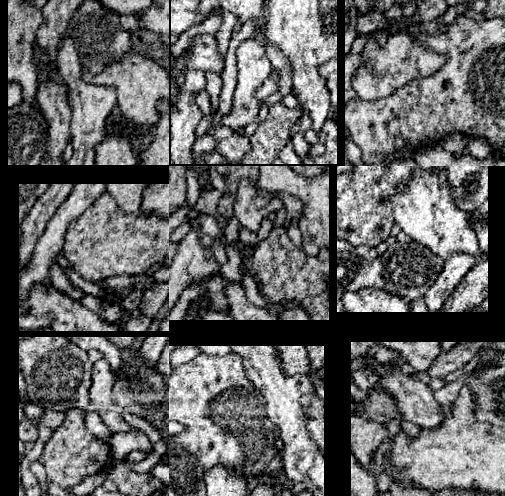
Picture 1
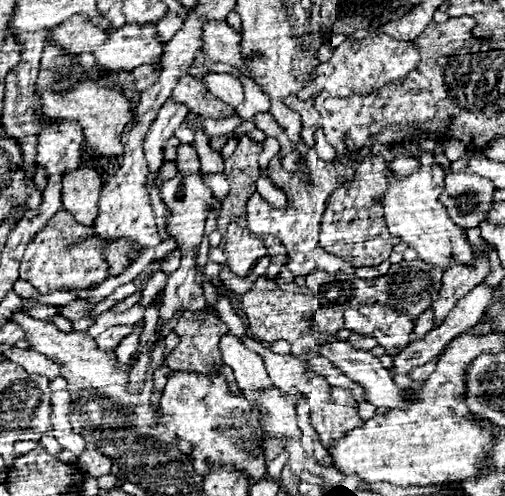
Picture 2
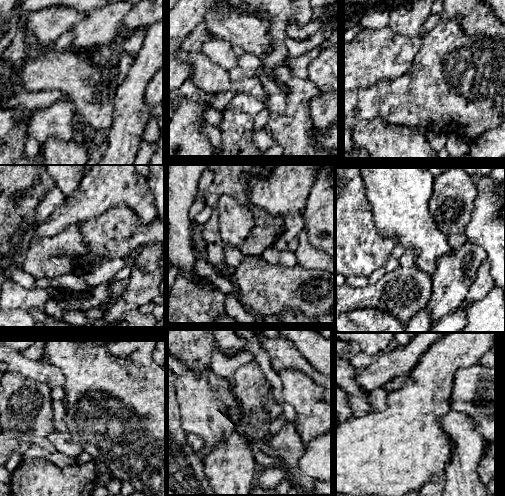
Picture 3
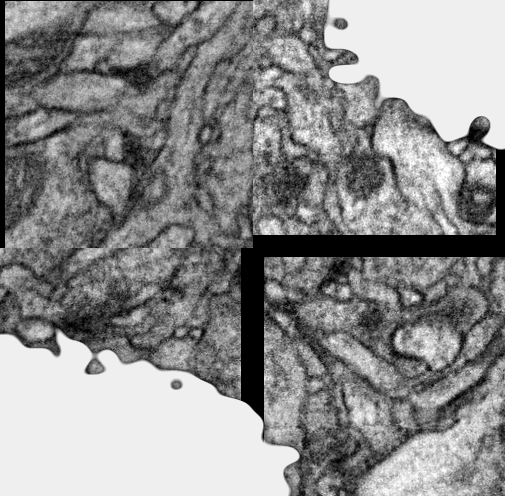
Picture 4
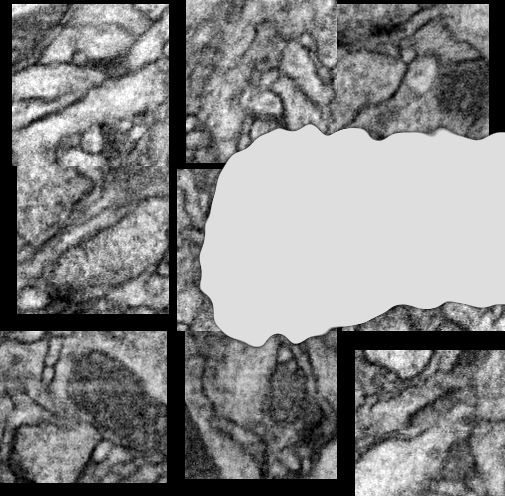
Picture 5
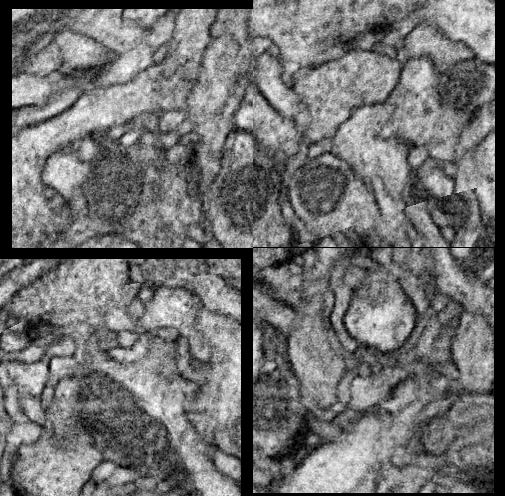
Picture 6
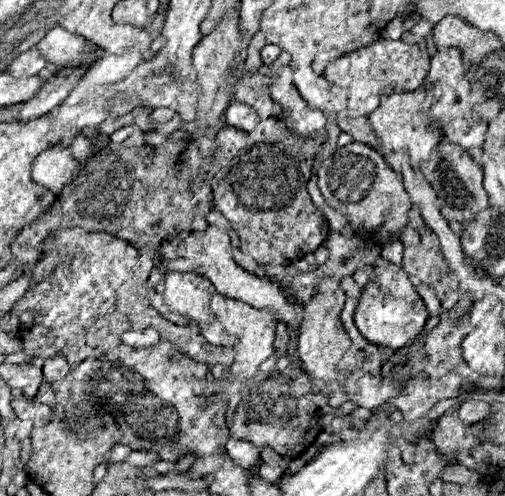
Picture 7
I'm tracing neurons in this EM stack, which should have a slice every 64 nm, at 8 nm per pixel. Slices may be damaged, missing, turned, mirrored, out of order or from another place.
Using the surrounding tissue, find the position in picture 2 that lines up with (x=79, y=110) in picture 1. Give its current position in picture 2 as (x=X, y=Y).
(x=47, y=144)

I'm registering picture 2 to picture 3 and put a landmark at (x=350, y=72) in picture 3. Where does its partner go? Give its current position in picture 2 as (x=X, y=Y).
(x=352, y=77)

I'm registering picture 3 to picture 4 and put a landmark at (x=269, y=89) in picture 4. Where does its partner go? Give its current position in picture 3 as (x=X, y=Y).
(x=243, y=77)

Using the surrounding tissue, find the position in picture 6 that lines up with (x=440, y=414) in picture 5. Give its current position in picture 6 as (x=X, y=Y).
(x=421, y=388)

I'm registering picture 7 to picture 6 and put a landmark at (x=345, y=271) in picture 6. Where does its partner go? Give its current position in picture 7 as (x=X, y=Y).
(x=356, y=269)

